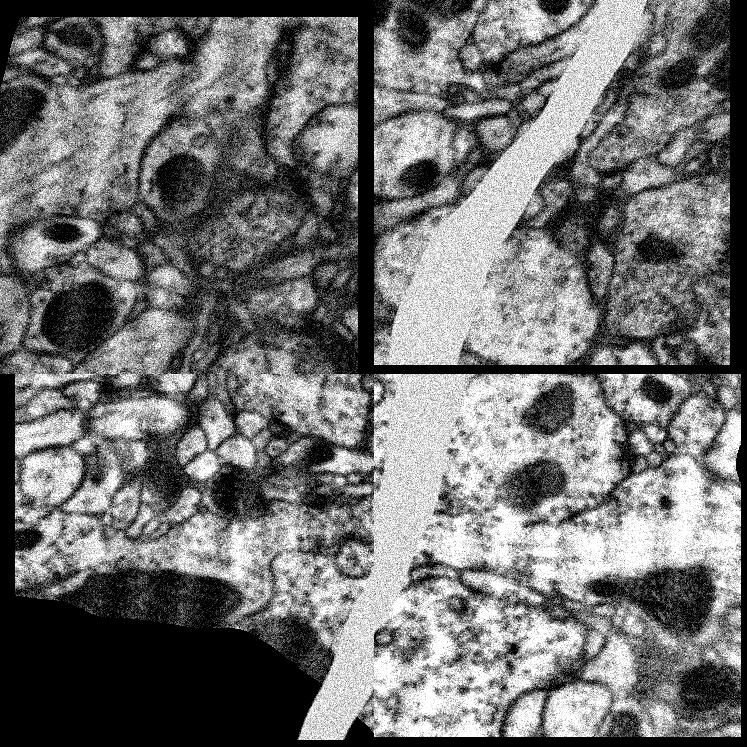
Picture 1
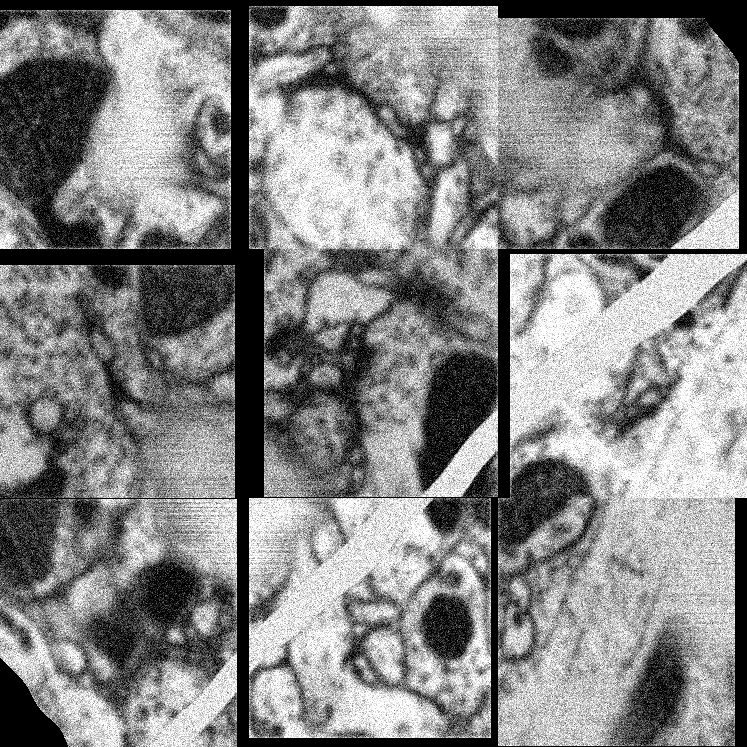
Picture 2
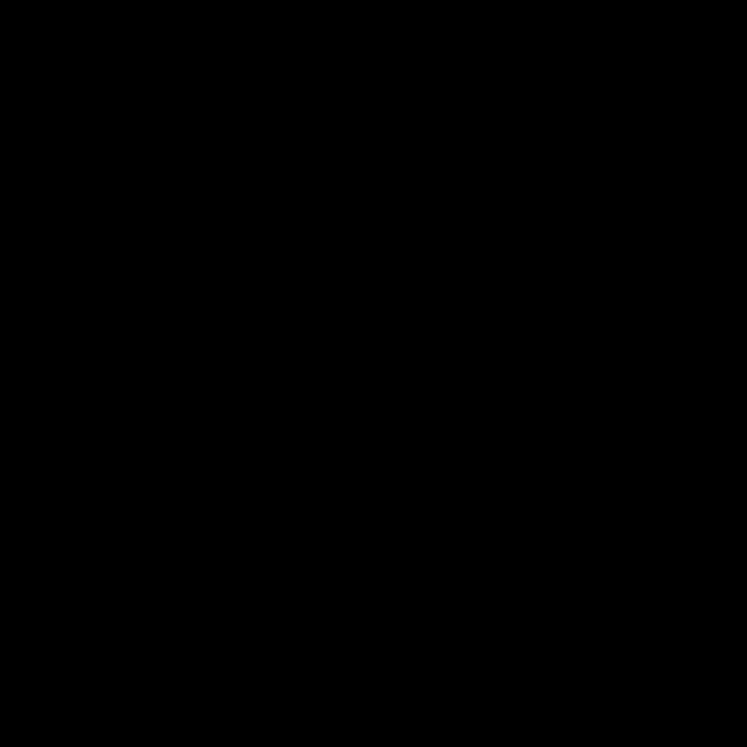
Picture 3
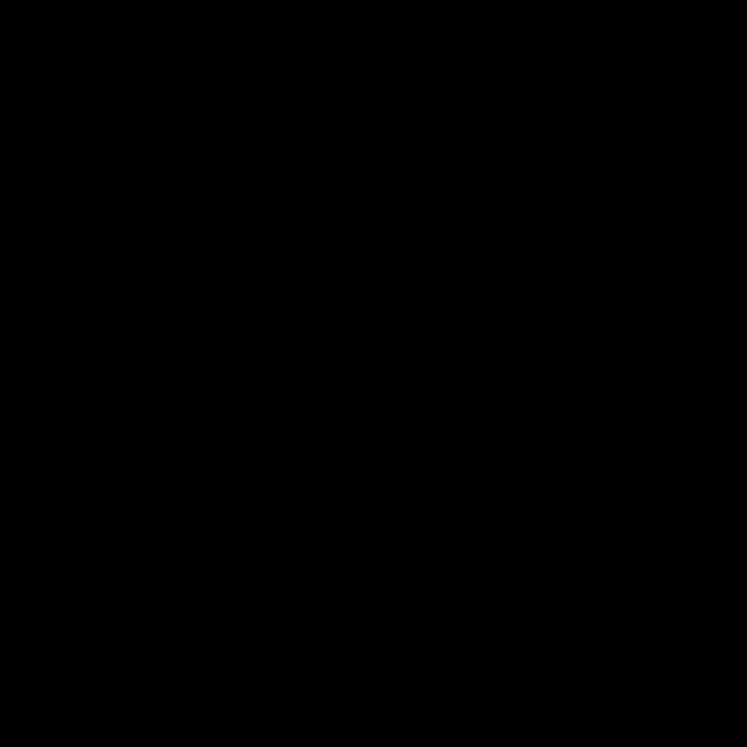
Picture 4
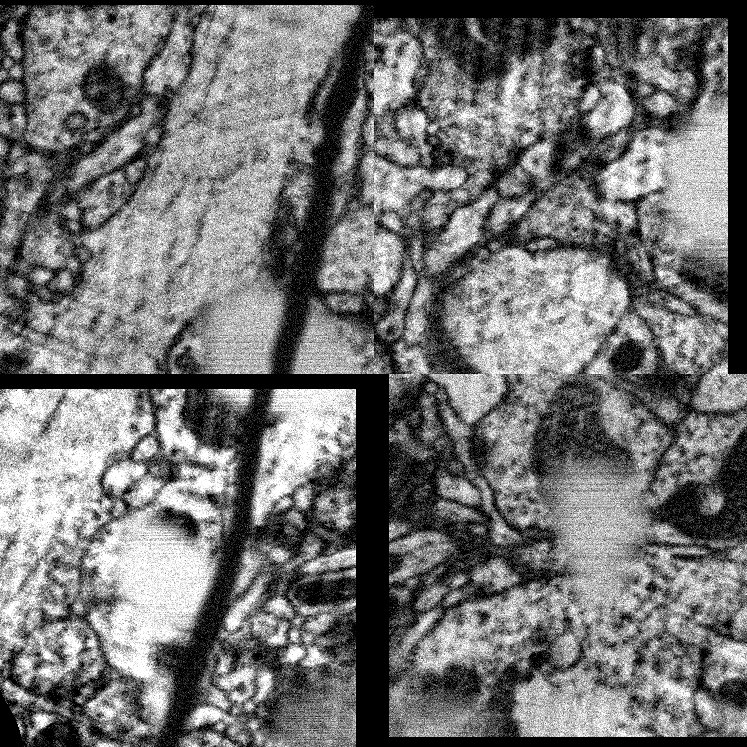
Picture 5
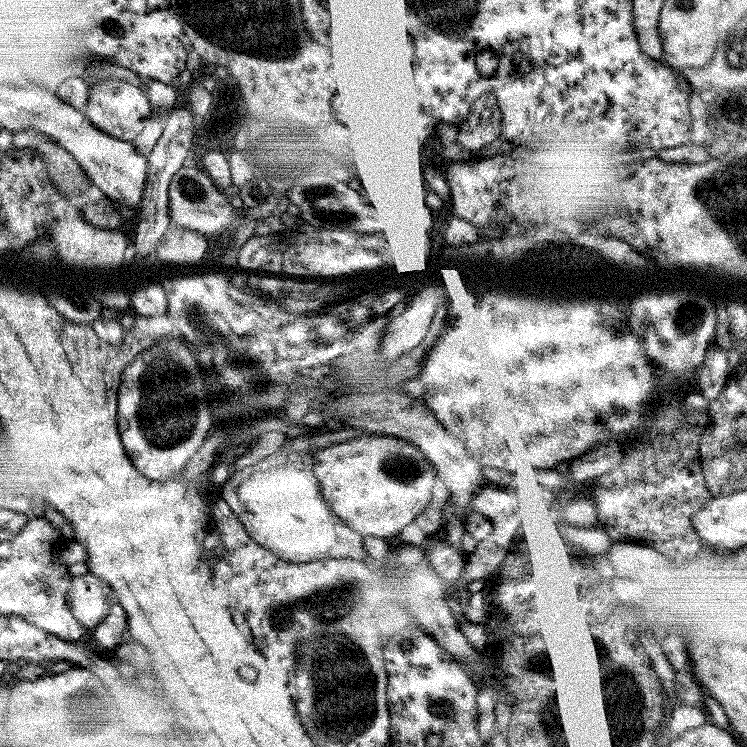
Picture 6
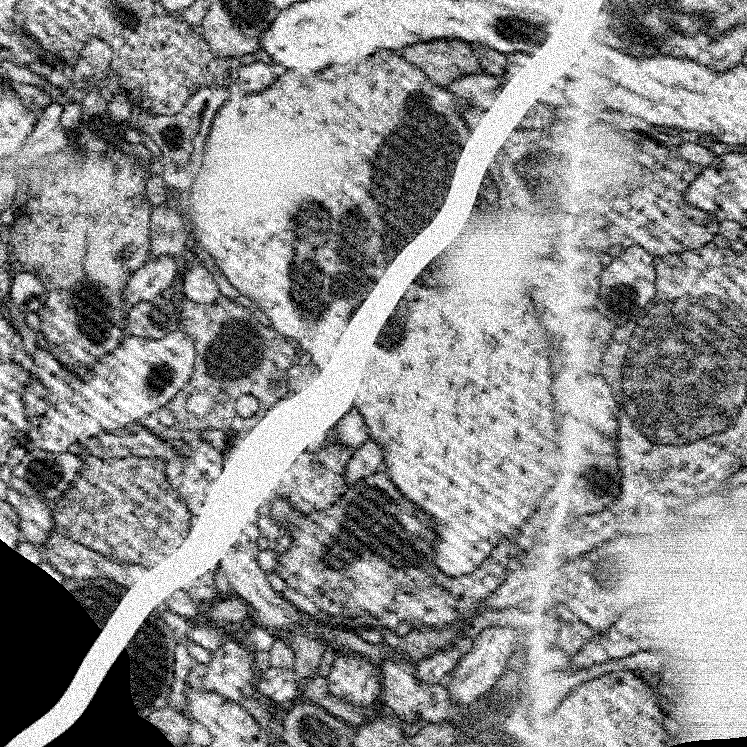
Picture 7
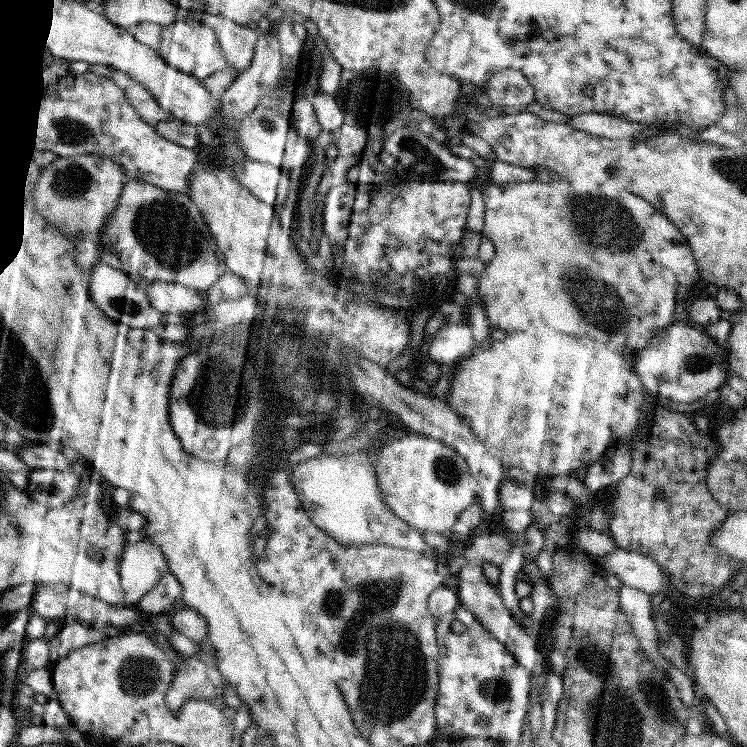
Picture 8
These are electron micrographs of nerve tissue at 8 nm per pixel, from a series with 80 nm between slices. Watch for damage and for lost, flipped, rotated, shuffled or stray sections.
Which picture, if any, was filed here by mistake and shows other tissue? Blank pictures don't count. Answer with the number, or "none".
7

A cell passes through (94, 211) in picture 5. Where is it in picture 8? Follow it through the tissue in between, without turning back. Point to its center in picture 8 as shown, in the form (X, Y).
(138, 566)

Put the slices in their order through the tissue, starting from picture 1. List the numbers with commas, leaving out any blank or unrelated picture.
1, 8, 6, 2, 5

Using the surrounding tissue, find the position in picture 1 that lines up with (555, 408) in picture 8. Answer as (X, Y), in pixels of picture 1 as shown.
(537, 299)

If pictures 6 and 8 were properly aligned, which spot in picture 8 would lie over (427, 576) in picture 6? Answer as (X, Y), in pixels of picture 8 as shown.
(474, 563)

